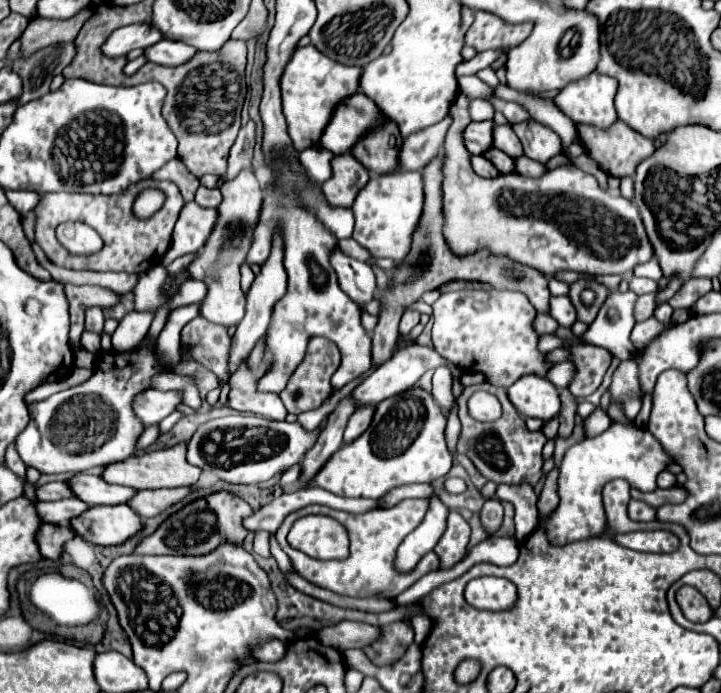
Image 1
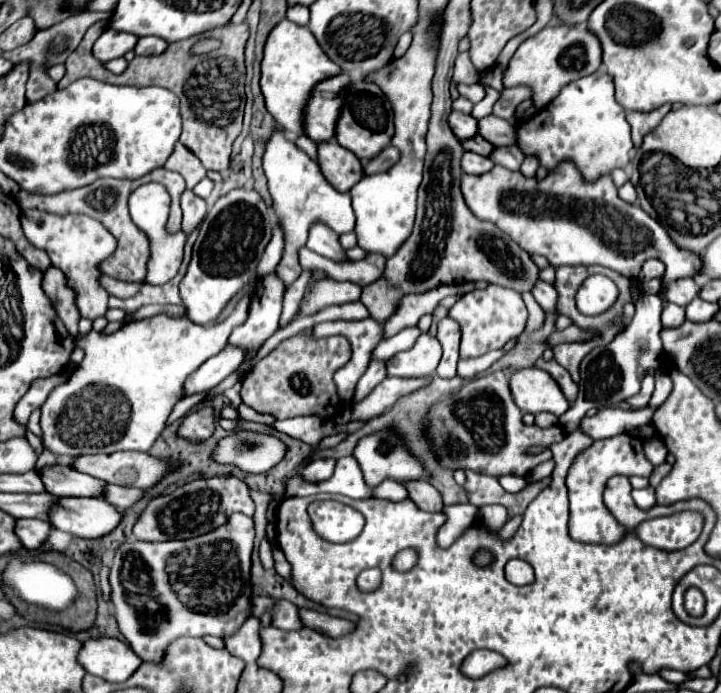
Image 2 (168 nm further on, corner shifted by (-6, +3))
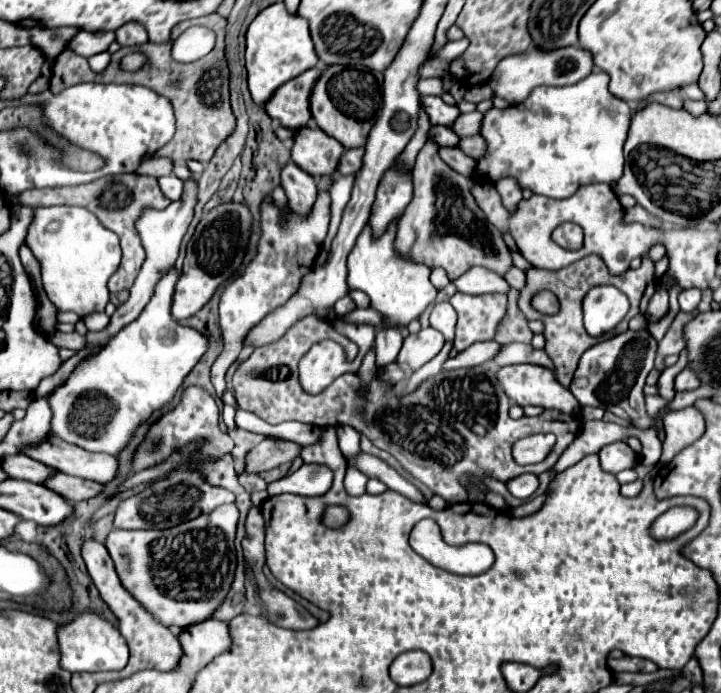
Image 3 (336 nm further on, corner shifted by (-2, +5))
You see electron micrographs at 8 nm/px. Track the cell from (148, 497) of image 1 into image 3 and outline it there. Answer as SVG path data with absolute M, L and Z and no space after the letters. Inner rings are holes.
M60 473L56 479L50 479L48 483L44 483L46 487L52 487L56 493L68 497L68 501L88 501L92 497L96 497L98 493L104 491L104 485L96 483L96 481L86 481L86 479L78 479L78 477L68 477L64 473Z

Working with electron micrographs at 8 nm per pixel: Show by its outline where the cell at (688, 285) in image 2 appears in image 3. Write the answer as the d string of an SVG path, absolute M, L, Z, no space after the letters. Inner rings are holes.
M684 289L678 295L678 303L682 311L694 311L700 303L700 289Z

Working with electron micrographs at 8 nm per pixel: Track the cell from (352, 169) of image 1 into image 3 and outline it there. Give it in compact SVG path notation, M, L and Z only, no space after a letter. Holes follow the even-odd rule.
M314 125L300 129L294 137L292 161L312 177L334 175L342 155L344 147Z

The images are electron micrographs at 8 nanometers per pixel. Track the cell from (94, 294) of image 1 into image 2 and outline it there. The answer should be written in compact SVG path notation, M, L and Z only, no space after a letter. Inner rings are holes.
M48 267L42 273L42 289L48 295L48 299L52 301L56 315L60 317L60 321L64 323L68 333L72 333L72 337L74 337L74 333L78 331L80 313L74 305L74 291L66 287L64 273L56 267Z

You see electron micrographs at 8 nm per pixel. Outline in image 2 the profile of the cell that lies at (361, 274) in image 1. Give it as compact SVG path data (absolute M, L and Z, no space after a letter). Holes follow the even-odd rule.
M314 223L308 231L308 241L306 241L306 247L328 257L328 259L334 259L334 261L346 261L344 257L344 249L340 247L338 243L338 235L324 223Z

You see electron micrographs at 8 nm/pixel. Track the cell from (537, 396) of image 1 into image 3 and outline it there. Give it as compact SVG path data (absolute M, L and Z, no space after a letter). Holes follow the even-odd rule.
M508 365L498 371L498 381L512 403L540 405L544 409L556 409L560 413L574 413L576 397L562 387L554 373L540 365Z

